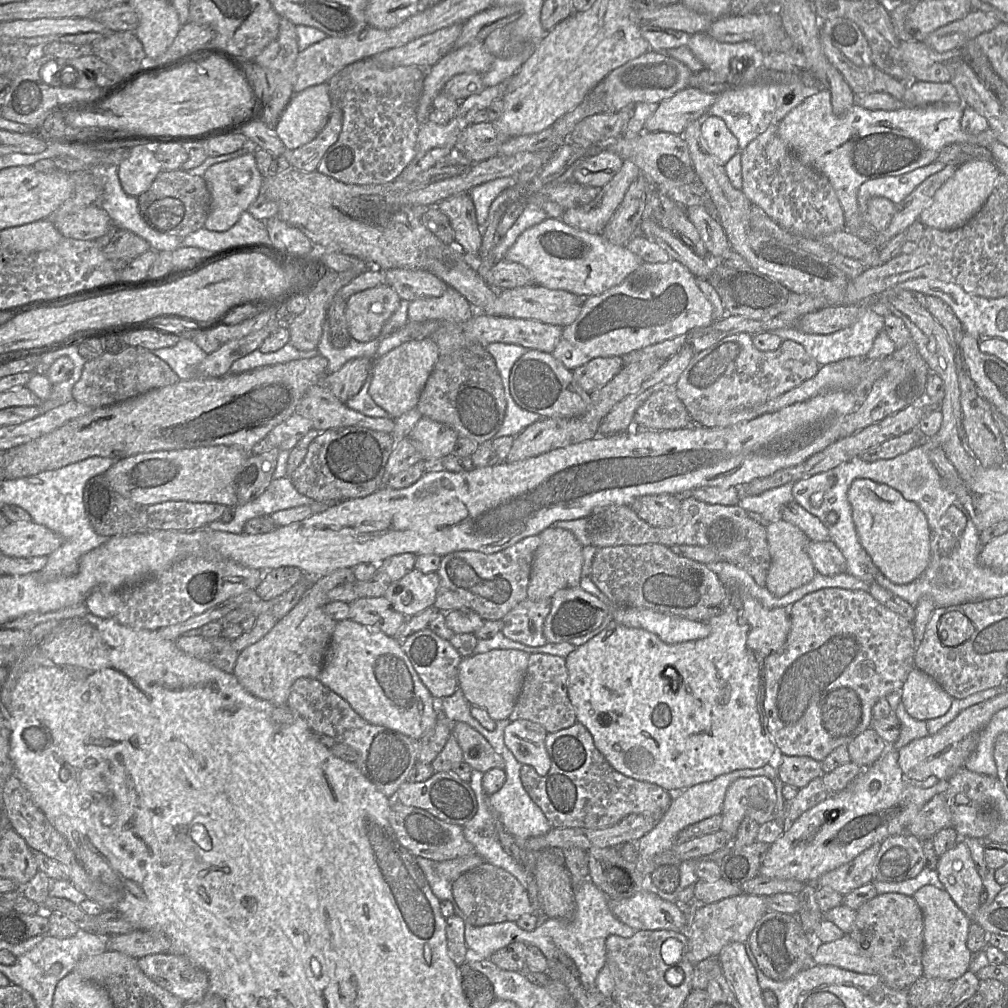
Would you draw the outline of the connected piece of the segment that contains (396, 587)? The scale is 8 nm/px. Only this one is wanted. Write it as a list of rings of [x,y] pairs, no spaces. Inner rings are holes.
[[[414,568],[402,579],[392,582],[385,597],[397,612],[411,618],[434,606],[439,583],[438,573],[423,573]]]

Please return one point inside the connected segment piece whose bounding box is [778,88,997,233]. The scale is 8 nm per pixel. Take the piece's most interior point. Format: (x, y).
(863, 144)

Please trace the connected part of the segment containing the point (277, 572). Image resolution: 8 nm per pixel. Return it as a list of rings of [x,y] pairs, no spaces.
[[[281,567],[266,571],[255,593],[260,599],[269,601],[286,593],[303,578],[303,571],[297,567]]]

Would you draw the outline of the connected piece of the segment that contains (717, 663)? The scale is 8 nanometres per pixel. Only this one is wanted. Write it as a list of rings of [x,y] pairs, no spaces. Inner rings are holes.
[[[742,587],[728,589],[726,610],[710,618],[710,634],[703,639],[677,644],[667,644],[656,634],[641,628],[630,628],[615,621],[599,634],[581,646],[576,647],[566,658],[568,670],[568,697],[576,712],[576,720],[587,728],[593,737],[595,747],[608,763],[619,773],[638,781],[657,784],[671,793],[677,793],[697,784],[714,780],[716,777],[745,768],[759,768],[773,759],[776,744],[768,731],[763,706],[763,664],[764,660],[783,648],[790,631],[790,615],[786,608],[766,608],[750,596]]]

